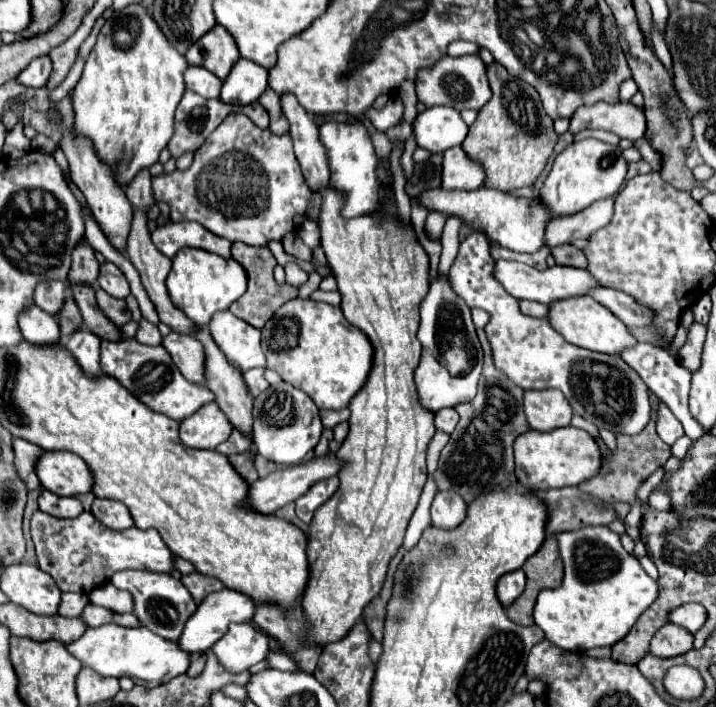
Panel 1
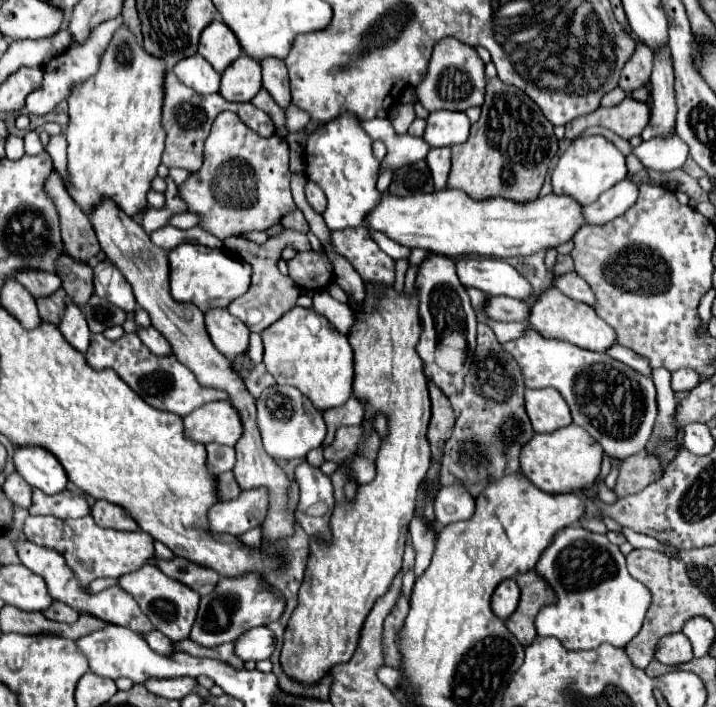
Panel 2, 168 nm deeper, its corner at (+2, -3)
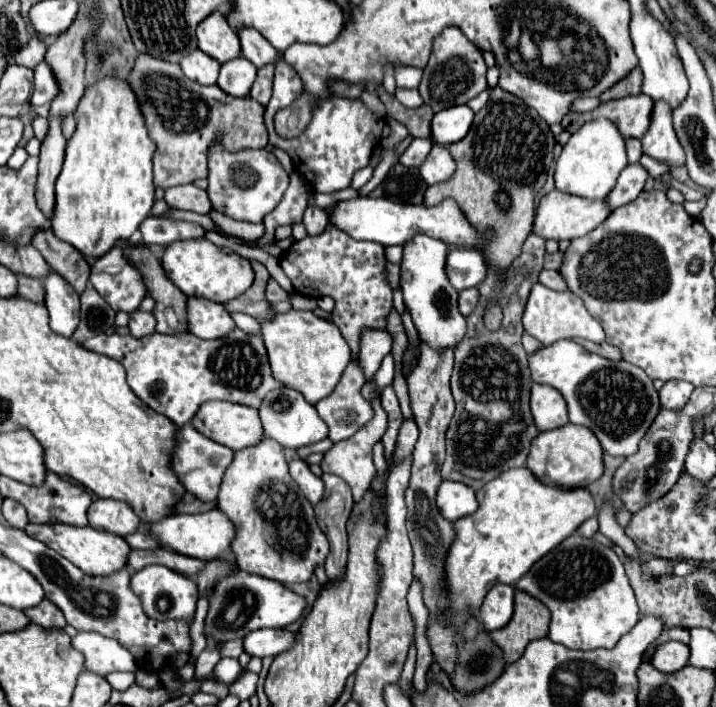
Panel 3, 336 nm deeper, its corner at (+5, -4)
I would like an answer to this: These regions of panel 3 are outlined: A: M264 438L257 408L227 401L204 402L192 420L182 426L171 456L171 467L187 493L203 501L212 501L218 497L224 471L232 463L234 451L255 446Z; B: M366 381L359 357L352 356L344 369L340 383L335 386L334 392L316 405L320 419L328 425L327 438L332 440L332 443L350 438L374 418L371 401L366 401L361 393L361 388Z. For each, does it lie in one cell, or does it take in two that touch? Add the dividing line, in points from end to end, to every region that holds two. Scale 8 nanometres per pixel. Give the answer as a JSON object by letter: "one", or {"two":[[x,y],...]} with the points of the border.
{"A":{"two":[[189,422],[207,437],[226,445],[233,451]]},"B":"one"}

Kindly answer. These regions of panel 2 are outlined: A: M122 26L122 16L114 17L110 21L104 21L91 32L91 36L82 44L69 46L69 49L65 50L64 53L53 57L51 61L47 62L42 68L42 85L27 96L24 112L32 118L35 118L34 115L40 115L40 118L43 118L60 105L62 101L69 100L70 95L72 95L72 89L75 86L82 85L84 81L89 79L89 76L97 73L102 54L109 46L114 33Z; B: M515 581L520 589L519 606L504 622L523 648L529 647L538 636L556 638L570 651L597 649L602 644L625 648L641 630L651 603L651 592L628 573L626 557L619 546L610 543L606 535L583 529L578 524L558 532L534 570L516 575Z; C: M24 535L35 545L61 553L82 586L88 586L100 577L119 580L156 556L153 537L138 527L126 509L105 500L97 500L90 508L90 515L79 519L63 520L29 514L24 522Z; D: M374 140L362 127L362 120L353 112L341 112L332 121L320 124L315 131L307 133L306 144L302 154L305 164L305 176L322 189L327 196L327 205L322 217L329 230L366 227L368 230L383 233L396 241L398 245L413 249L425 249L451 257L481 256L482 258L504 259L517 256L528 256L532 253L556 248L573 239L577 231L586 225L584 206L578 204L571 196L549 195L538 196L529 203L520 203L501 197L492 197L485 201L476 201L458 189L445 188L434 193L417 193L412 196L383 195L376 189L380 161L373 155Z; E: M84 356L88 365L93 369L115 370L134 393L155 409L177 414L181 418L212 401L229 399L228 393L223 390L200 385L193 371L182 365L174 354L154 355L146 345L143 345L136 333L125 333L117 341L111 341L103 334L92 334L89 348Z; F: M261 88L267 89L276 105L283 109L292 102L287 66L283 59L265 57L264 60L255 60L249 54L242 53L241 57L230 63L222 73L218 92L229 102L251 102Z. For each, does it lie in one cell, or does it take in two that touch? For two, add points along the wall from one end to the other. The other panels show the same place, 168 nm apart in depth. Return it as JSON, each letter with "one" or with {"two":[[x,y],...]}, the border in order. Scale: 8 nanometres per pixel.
{"A":"one","B":{"two":[[533,570],[549,585],[555,596],[555,601],[536,615],[538,635]]},"C":{"two":[[91,514],[92,518],[103,527],[126,531],[139,529]]},"D":{"two":[[381,193],[378,203],[364,218],[366,226]]},"E":"one","F":{"two":[[259,60],[261,74],[262,87]]}}

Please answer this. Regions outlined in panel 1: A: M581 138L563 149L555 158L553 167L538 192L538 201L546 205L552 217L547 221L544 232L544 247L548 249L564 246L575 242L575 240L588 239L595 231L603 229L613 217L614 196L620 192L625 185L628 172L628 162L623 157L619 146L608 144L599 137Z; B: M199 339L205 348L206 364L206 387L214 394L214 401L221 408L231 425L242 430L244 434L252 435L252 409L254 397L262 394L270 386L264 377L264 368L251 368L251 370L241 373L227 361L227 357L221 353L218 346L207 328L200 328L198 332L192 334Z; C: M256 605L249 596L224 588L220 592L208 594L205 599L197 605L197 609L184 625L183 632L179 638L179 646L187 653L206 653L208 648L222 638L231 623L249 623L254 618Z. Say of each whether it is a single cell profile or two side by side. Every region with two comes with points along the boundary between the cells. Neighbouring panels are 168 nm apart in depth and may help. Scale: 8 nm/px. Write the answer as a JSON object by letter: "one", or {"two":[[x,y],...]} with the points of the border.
{"A":{"two":[[613,198],[607,197],[594,201],[584,209],[570,215],[552,217]]},"B":{"two":[[242,373],[242,380],[246,388],[254,396]]},"C":"one"}

